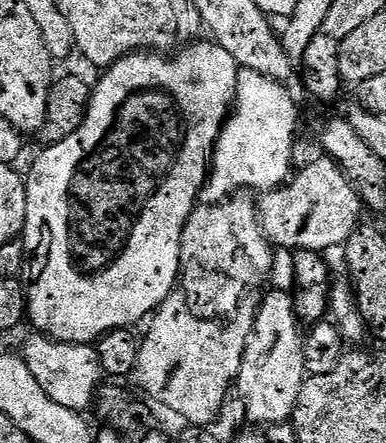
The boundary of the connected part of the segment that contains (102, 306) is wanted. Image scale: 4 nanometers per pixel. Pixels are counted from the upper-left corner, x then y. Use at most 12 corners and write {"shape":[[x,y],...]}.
{"shape":[[205,39],[103,70],[27,174],[26,317],[151,318],[236,100]]}

